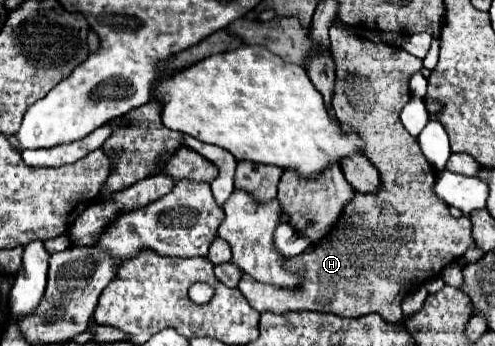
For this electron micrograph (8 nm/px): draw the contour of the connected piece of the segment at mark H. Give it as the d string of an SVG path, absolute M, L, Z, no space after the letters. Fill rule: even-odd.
M335 24L329 28L331 36L331 54L335 60L335 94L333 94L333 112L337 122L345 132L357 132L365 140L365 152L379 168L379 180L381 186L375 194L361 194L355 192L355 196L345 204L335 228L313 248L305 250L305 254L289 258L287 268L291 272L305 270L303 282L299 288L277 288L269 284L257 284L257 280L243 274L239 282L239 290L247 298L247 302L257 312L289 312L289 310L317 310L317 312L331 312L345 318L359 318L365 314L379 314L387 322L401 322L401 302L415 288L415 284L423 284L425 280L439 276L439 272L461 258L469 246L473 246L471 236L471 222L467 216L453 218L449 214L449 206L433 194L433 182L435 182L435 170L423 156L417 140L403 128L399 120L399 112L403 106L411 100L409 90L409 76L415 72L421 72L423 60L415 58L413 54L393 48L387 44L375 44L371 40L359 38L351 32L345 32L345 28L335 28Z

